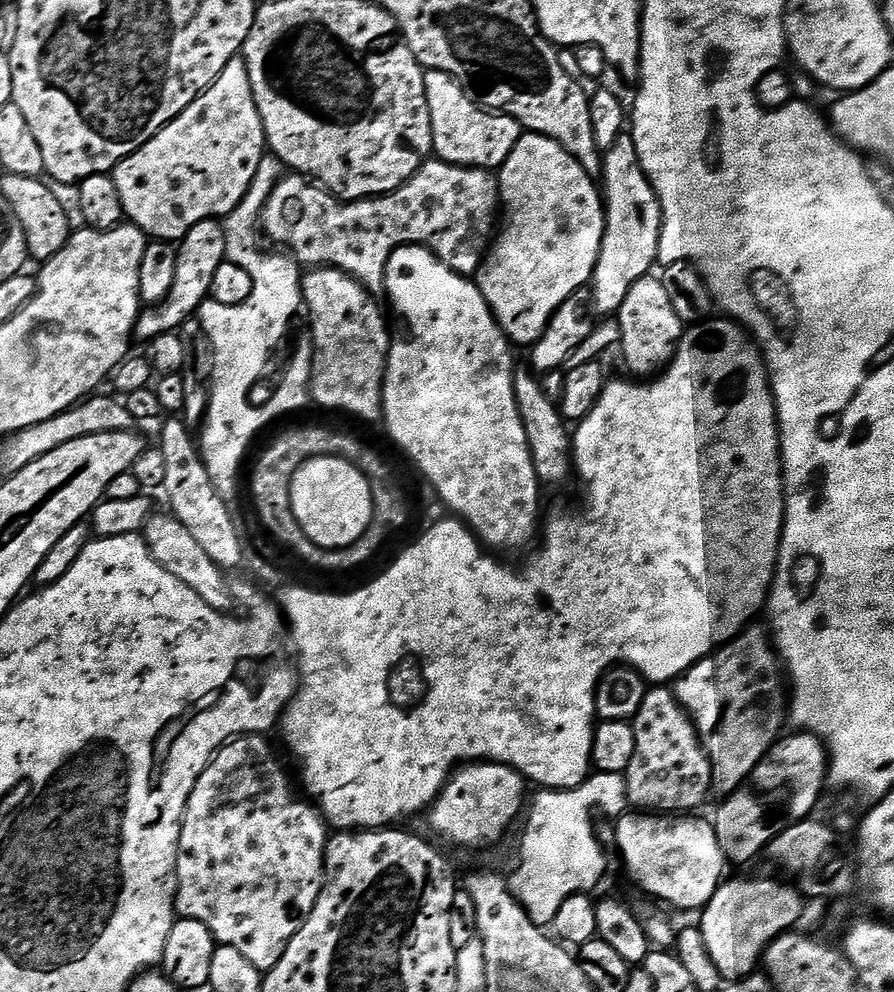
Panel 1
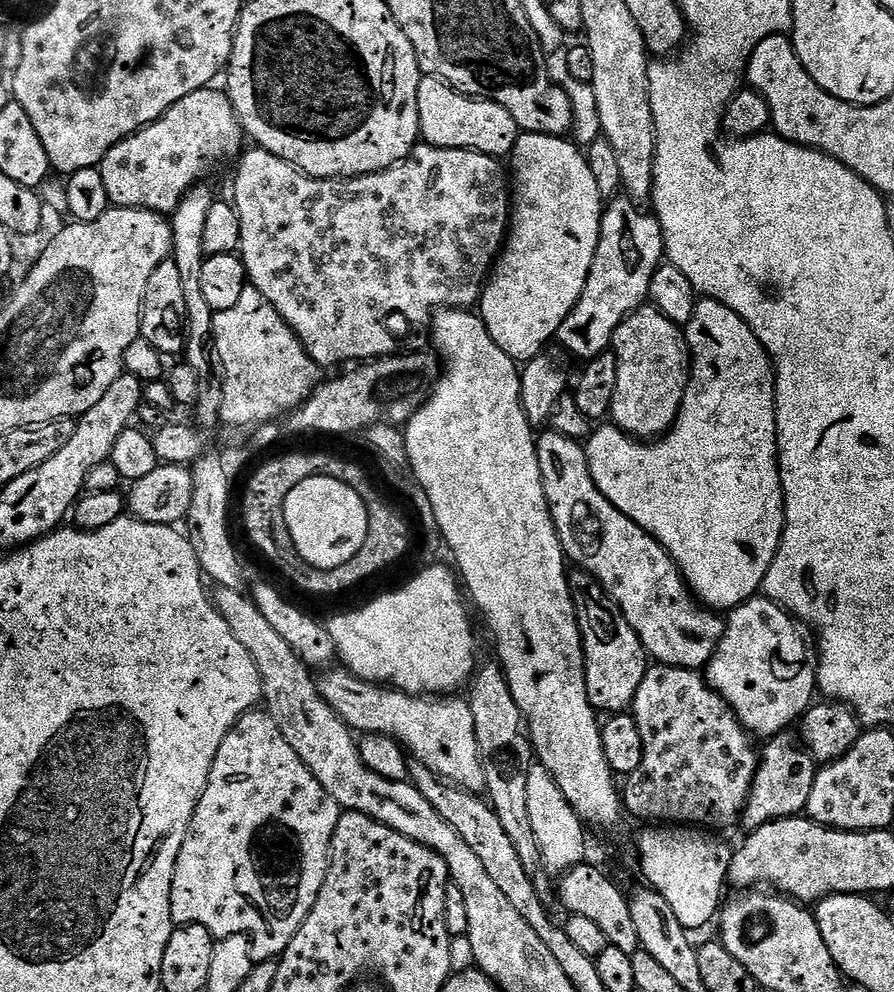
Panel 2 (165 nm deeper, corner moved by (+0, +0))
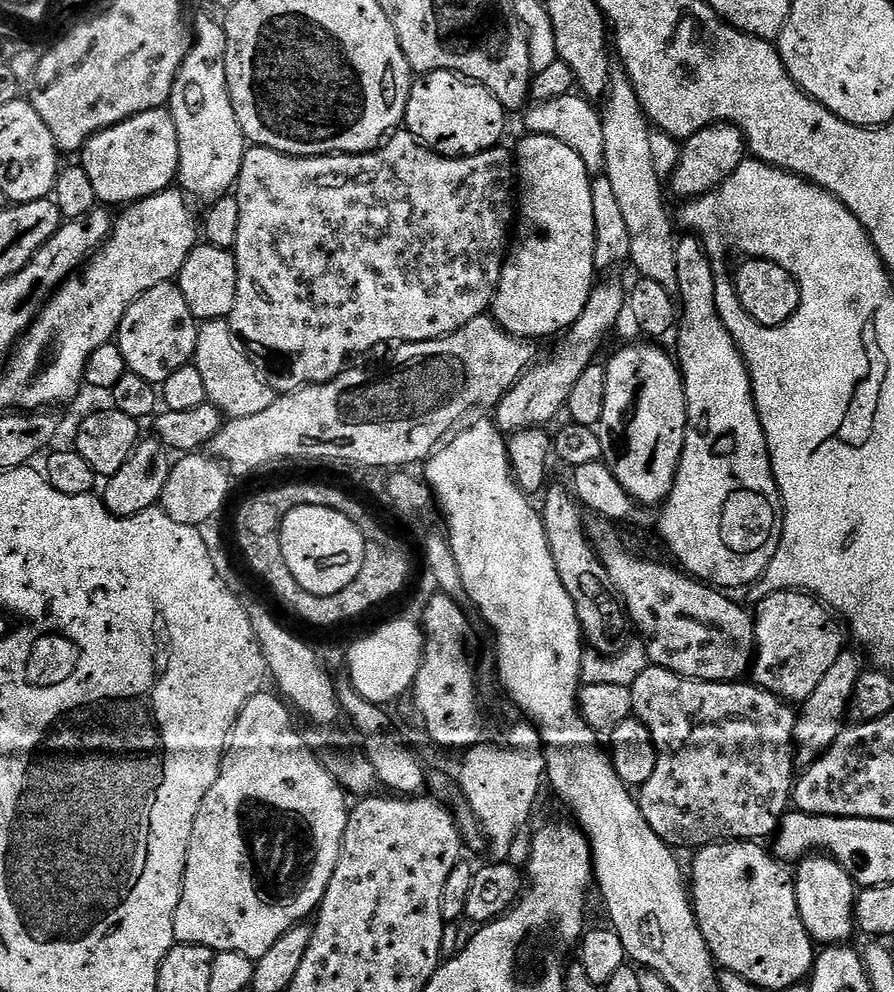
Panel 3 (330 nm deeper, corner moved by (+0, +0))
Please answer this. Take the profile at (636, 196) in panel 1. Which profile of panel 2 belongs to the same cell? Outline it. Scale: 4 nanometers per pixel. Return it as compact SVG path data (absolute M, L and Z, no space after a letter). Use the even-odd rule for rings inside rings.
M612 198L607 201L600 217L600 237L598 250L594 254L594 262L590 266L590 274L586 278L586 286L578 298L572 313L564 319L558 333L558 344L580 362L587 362L603 356L611 349L612 336L618 326L639 306L648 300L648 291L652 276L665 259L664 235L660 223L651 211L640 212L641 205L631 198Z

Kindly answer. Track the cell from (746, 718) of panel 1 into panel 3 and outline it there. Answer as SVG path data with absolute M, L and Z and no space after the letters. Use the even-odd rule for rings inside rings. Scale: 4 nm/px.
M771 591L761 600L764 601L761 602L760 609L755 609L754 612L755 683L781 700L802 702L814 694L814 689L818 682L822 682L826 670L830 670L838 656L846 651L845 625L817 597L806 592Z

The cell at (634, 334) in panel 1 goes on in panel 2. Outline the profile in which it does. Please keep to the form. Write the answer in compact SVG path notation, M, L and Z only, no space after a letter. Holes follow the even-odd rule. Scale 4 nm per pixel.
M643 304L627 316L612 336L612 357L615 386L611 396L611 421L617 428L640 440L652 440L665 435L676 423L688 384L688 351L686 338L679 325L666 318L651 304Z

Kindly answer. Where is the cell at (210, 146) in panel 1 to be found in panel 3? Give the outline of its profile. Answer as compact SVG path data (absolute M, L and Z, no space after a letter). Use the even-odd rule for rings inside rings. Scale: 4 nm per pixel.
M167 107L151 108L120 124L95 132L84 143L82 166L94 185L97 201L104 206L127 206L173 187L180 171L176 123Z

